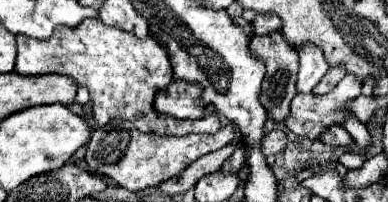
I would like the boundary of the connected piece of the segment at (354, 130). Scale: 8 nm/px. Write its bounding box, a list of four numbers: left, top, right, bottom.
[343,115,371,147]

